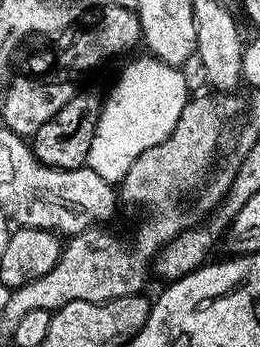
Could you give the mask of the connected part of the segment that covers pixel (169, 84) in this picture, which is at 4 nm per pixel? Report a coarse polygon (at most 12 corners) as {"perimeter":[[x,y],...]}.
{"perimeter":[[128,62],[105,94],[88,167],[121,182],[174,133],[183,70]]}

